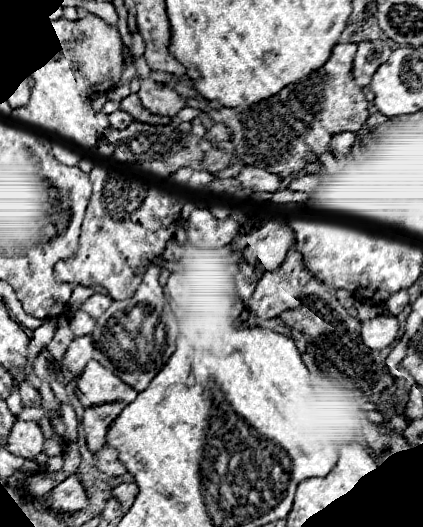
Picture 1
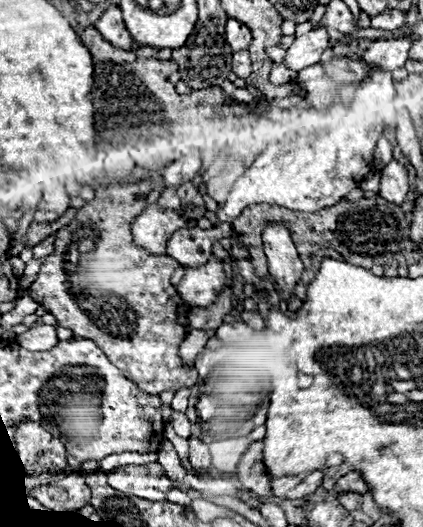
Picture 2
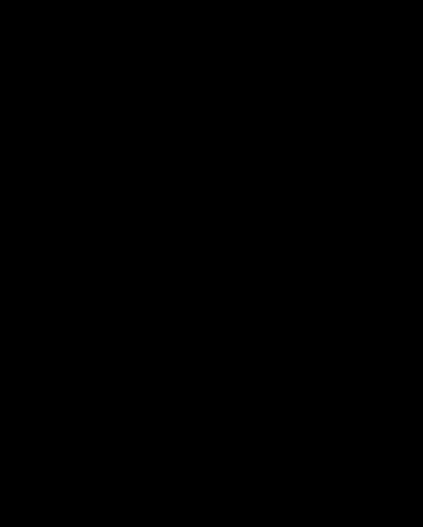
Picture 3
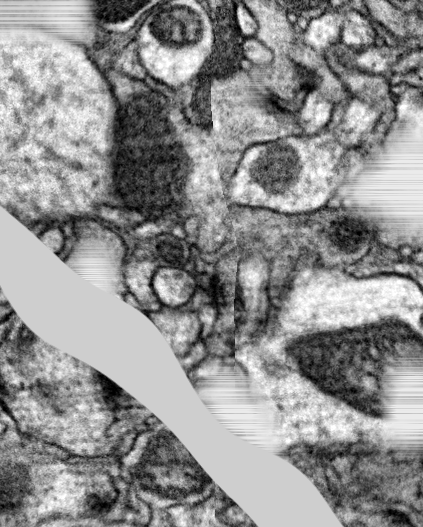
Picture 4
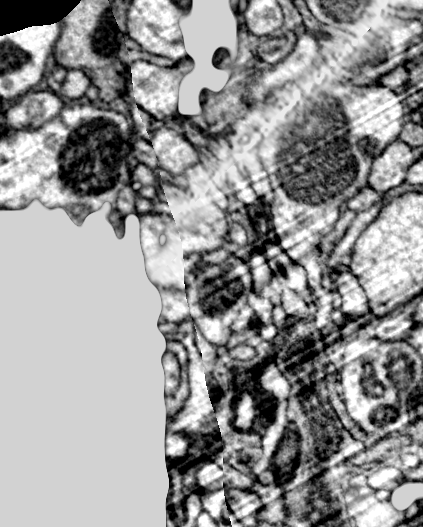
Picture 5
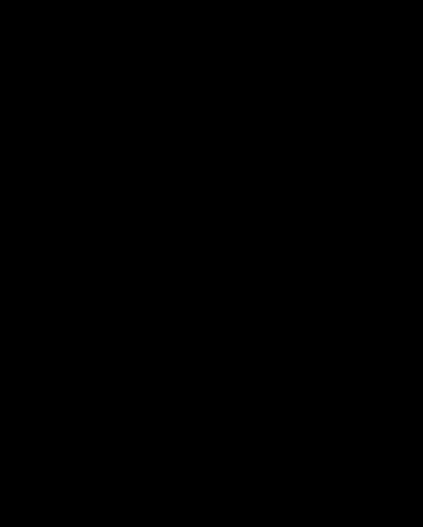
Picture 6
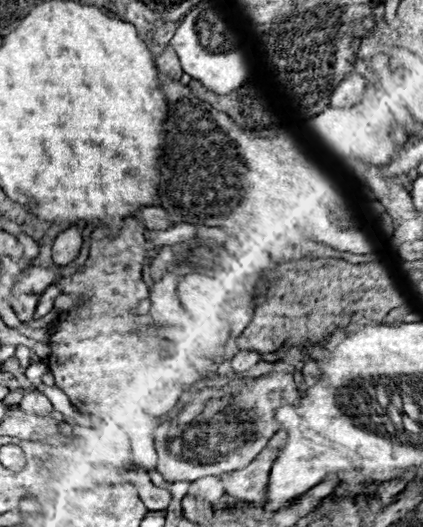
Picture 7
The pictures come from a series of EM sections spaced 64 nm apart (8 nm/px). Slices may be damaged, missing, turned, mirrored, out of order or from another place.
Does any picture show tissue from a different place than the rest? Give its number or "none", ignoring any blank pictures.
5

